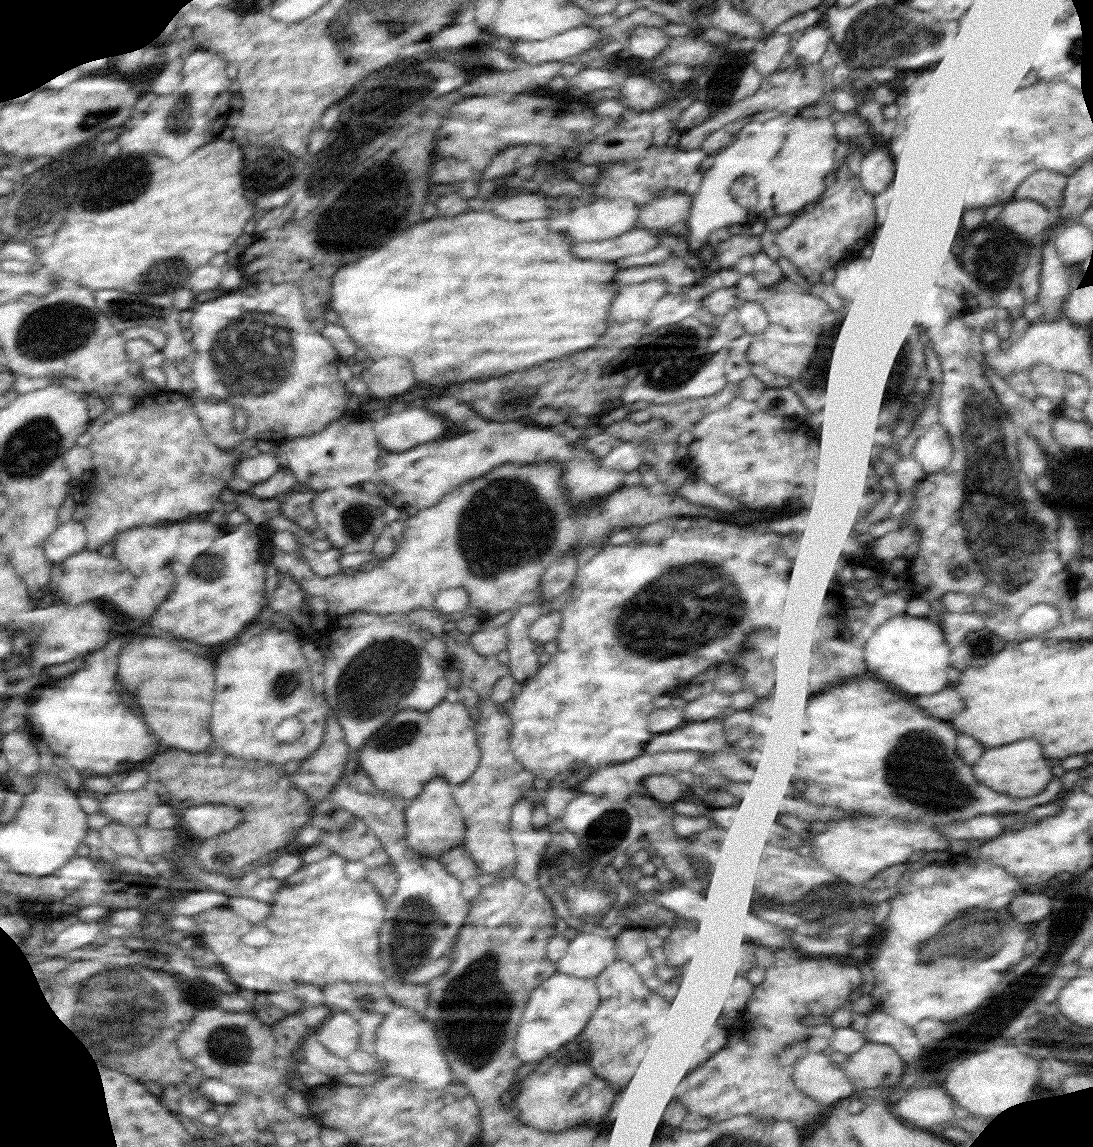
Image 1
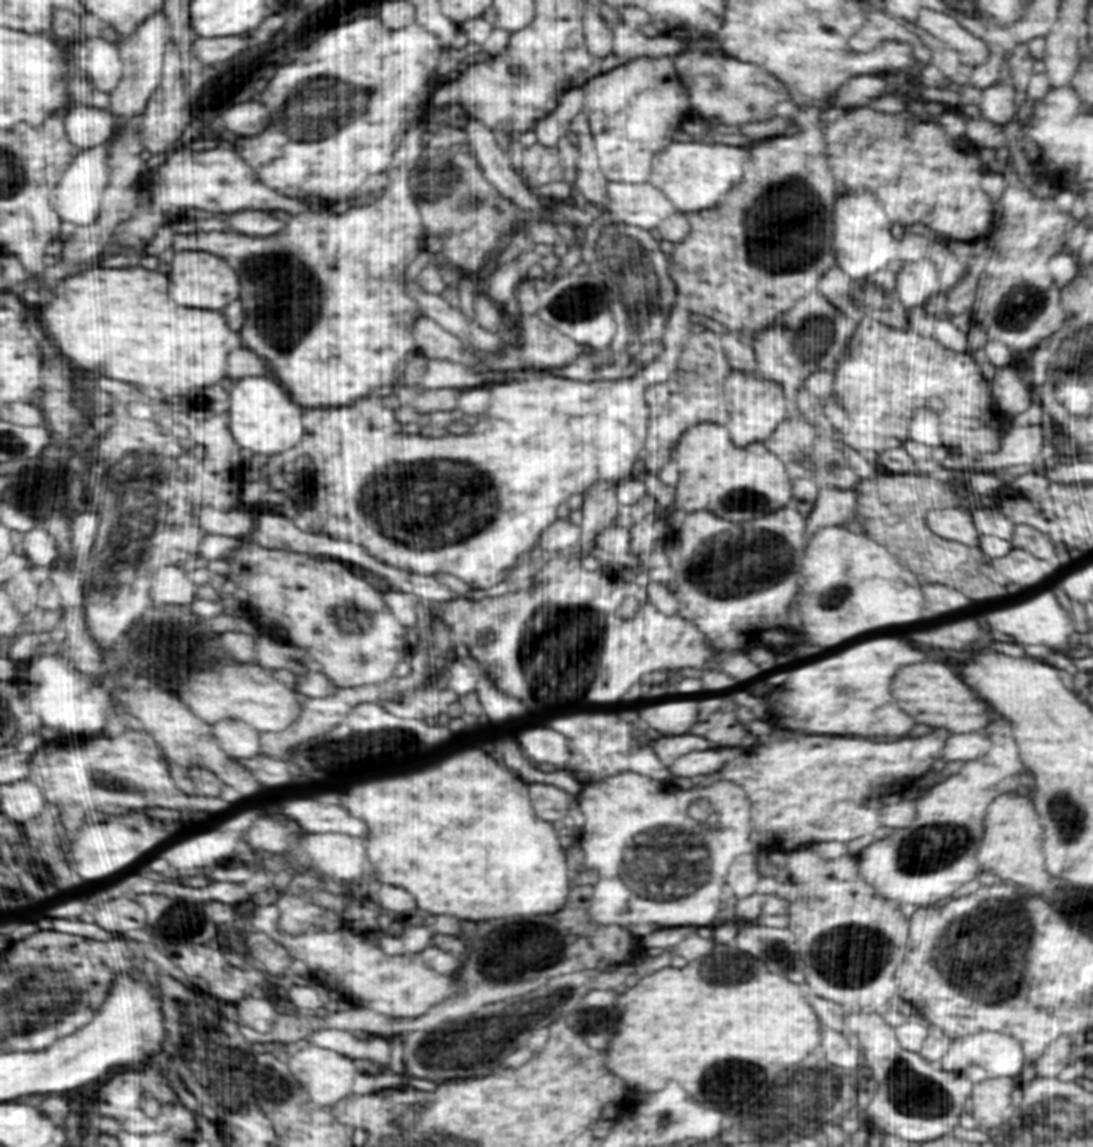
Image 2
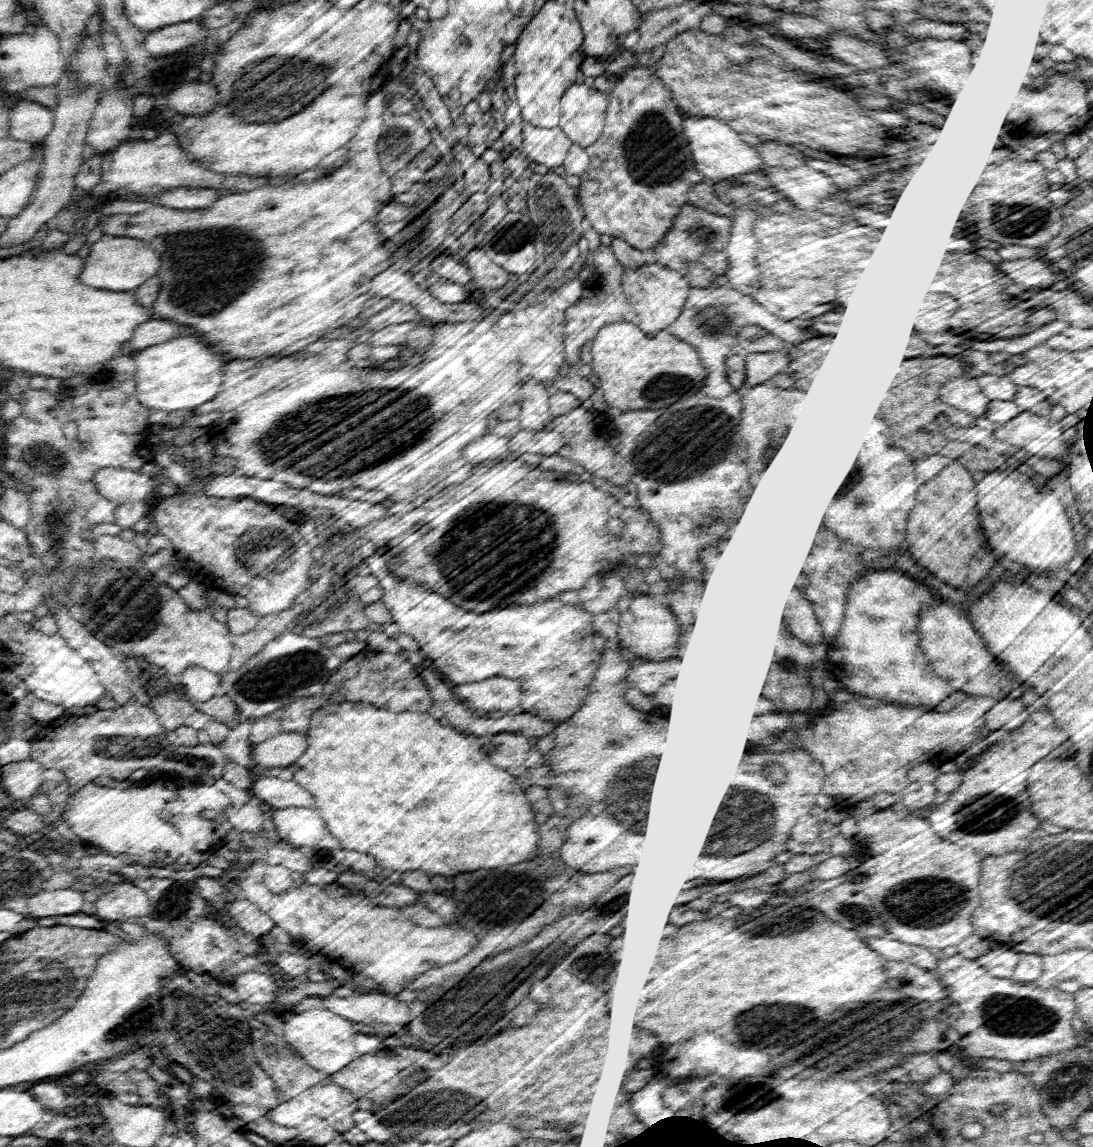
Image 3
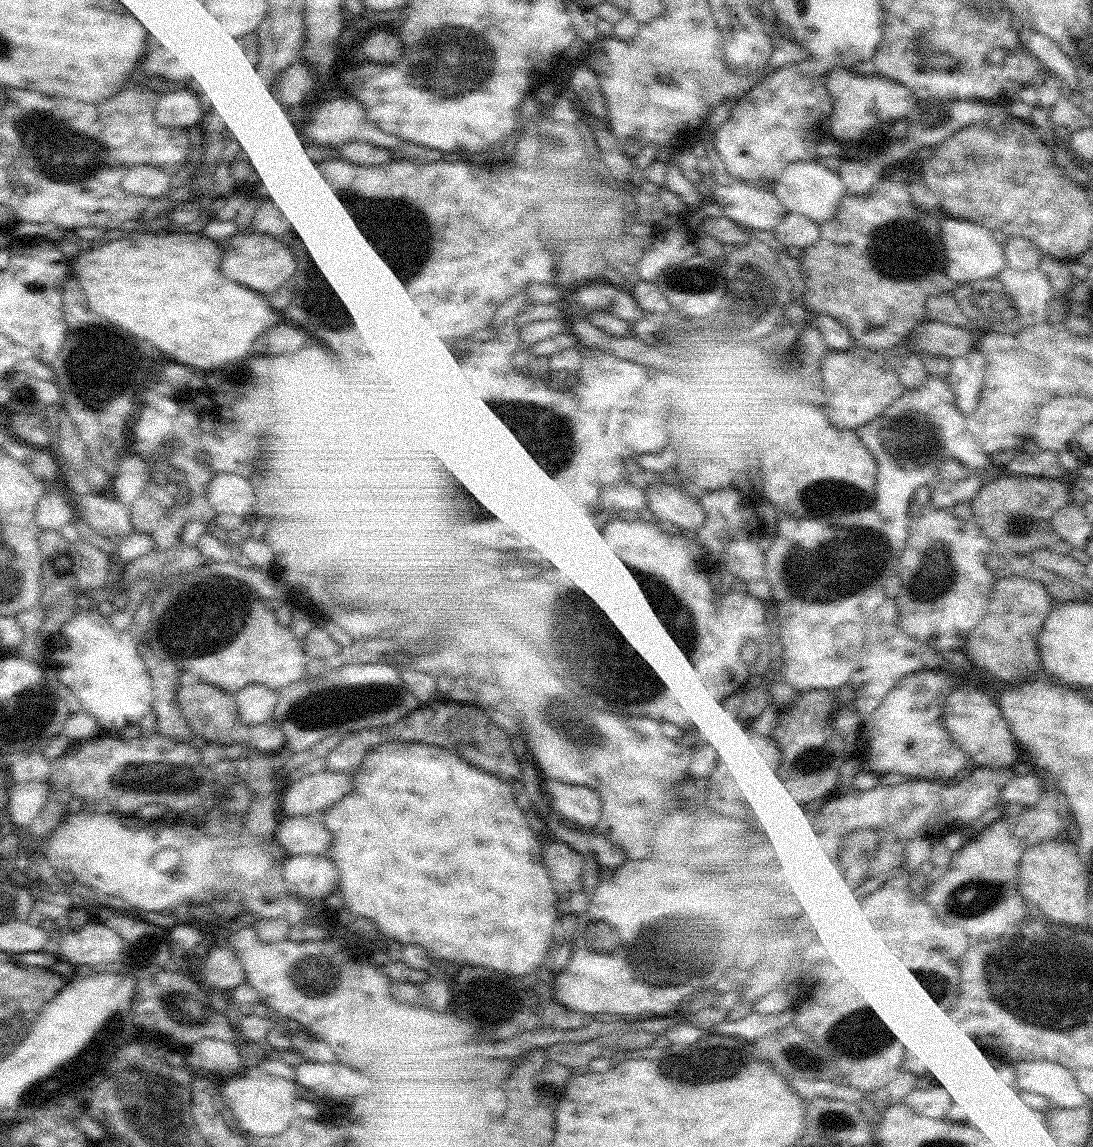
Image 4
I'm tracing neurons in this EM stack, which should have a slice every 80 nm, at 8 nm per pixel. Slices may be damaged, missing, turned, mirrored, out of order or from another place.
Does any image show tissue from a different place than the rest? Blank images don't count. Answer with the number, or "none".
none

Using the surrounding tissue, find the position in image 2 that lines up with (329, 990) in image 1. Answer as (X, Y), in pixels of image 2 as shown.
(904, 331)

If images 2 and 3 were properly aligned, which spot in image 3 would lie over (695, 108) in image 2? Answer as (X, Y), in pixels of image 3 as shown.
(586, 49)

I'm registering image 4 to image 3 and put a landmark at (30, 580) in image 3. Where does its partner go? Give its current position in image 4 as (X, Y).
(115, 572)

